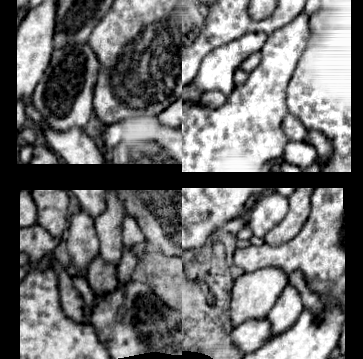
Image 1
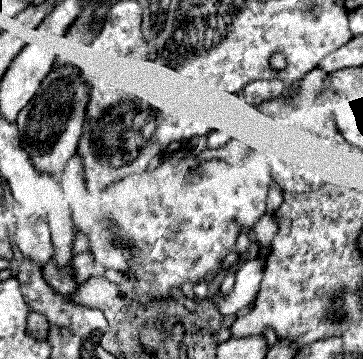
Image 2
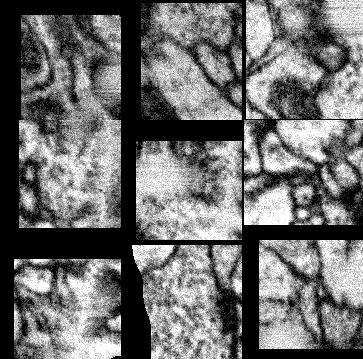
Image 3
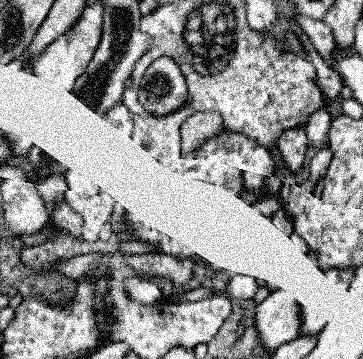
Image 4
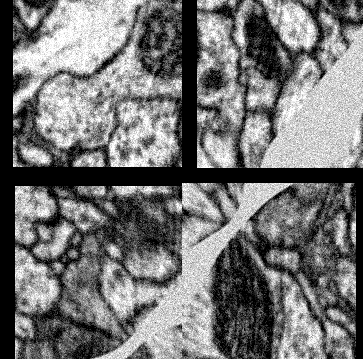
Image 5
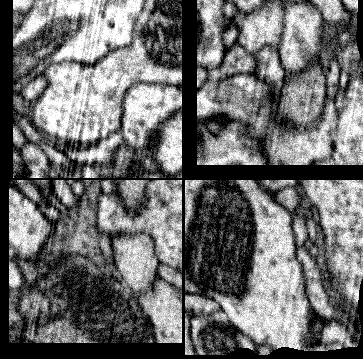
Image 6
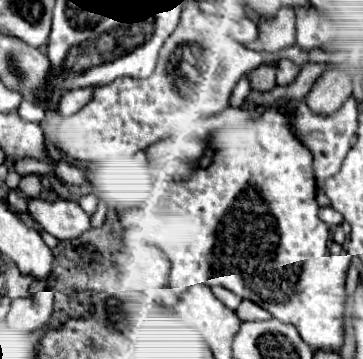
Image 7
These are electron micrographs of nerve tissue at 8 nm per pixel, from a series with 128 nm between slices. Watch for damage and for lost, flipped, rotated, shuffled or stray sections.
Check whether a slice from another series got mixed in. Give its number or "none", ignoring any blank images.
none

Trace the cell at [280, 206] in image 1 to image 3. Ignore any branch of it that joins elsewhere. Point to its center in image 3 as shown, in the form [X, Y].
[38, 280]

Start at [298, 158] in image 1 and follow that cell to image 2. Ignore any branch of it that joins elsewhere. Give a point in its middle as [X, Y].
[265, 228]

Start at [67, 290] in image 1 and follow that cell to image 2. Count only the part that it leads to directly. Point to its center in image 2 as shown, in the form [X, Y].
[36, 325]

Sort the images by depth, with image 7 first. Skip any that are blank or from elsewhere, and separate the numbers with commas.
7, 6, 5, 4, 3, 2, 1

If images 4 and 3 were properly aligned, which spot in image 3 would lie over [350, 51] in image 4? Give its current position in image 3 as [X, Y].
[293, 154]

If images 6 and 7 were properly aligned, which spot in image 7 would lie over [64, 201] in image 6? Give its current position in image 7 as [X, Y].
[85, 246]

